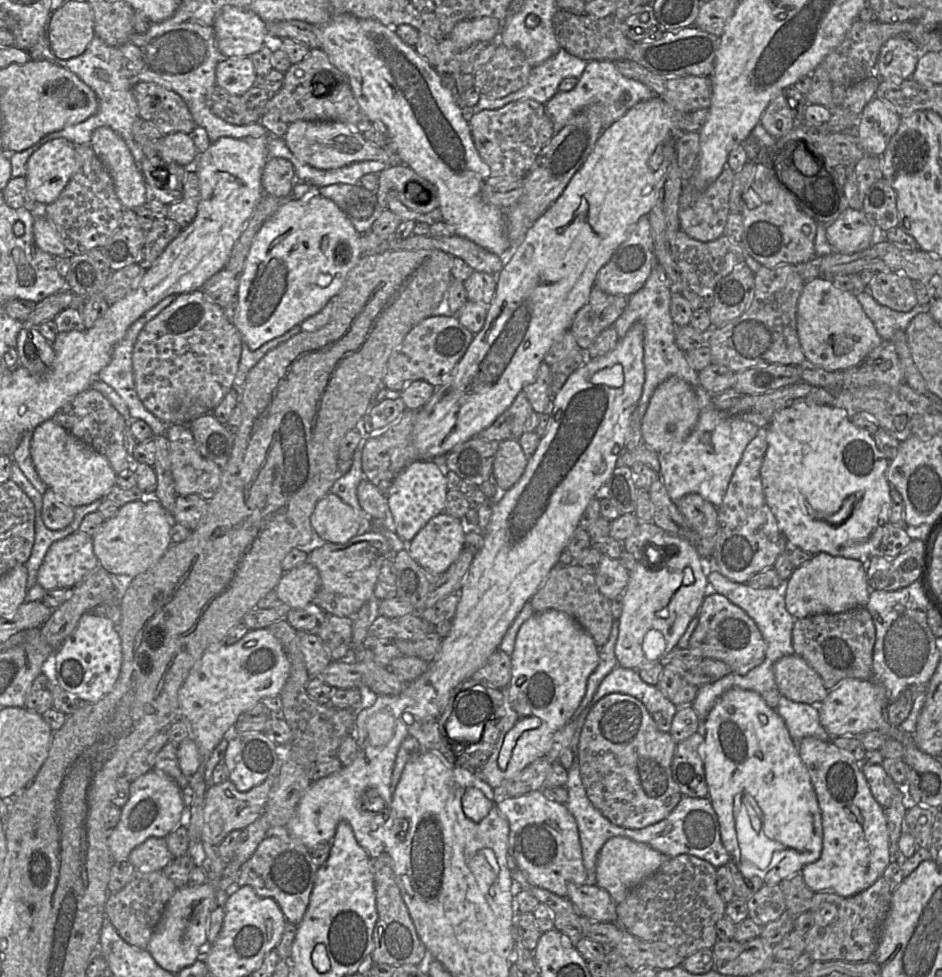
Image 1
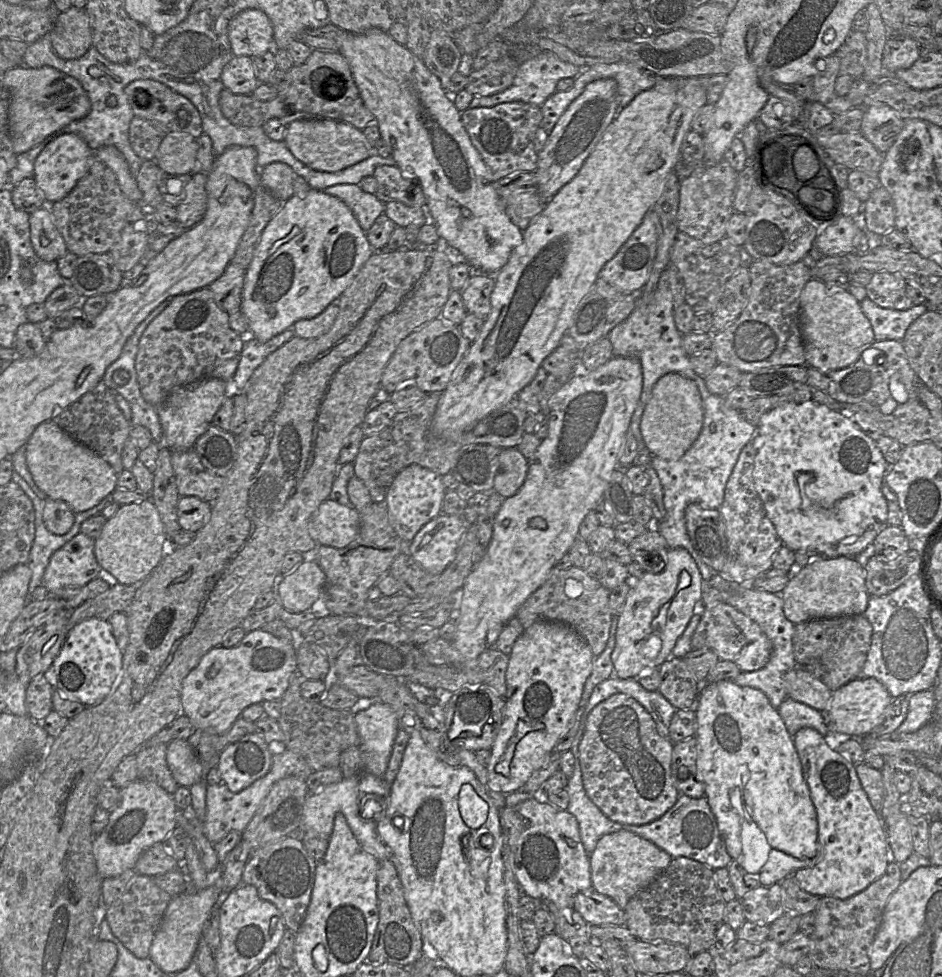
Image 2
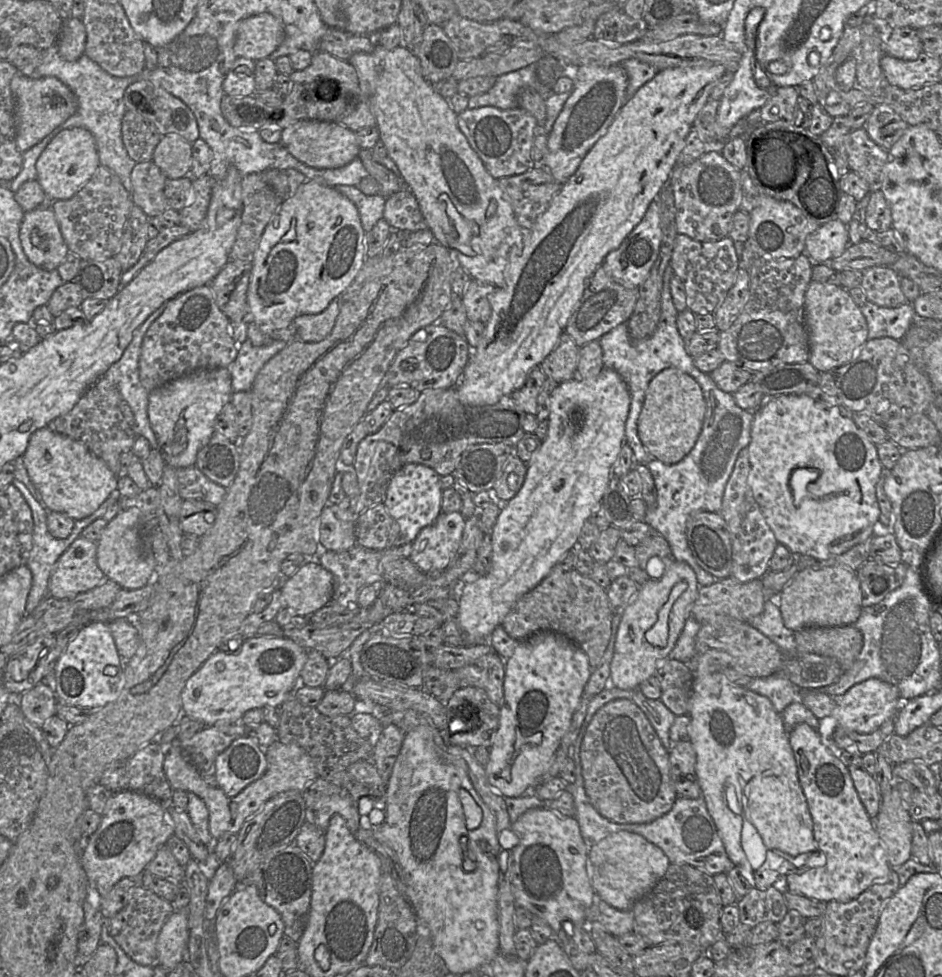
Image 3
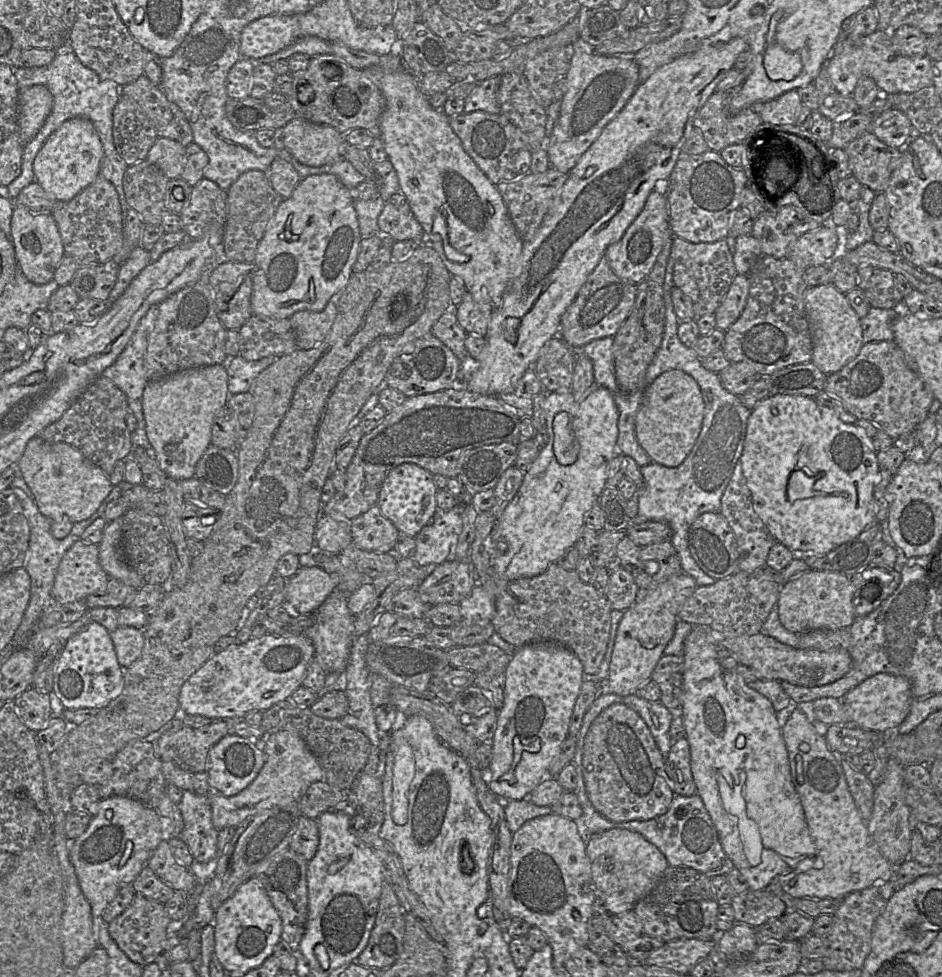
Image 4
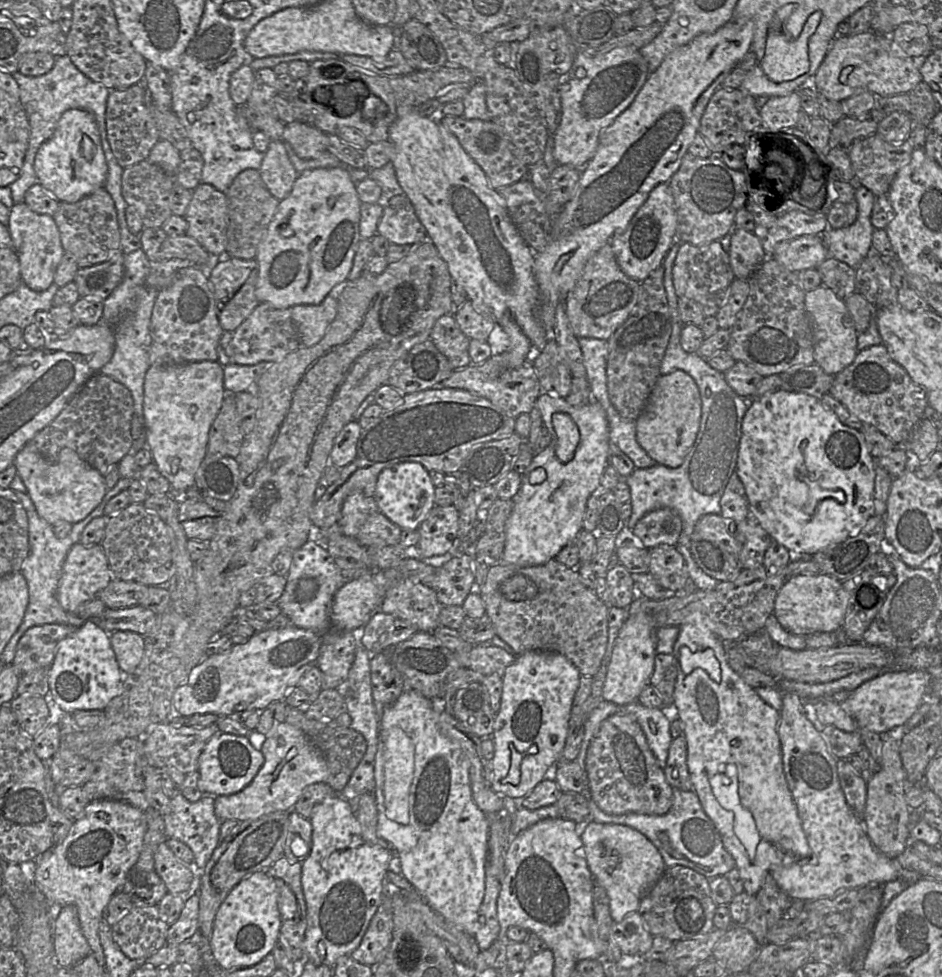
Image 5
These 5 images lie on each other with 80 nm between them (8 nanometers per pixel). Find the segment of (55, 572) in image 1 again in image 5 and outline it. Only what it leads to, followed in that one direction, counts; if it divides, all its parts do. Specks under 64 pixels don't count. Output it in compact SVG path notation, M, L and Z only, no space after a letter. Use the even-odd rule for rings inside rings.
M81 542L74 544L65 558L62 574L58 583L57 600L66 612L97 597L113 579L107 557L101 544L85 545Z

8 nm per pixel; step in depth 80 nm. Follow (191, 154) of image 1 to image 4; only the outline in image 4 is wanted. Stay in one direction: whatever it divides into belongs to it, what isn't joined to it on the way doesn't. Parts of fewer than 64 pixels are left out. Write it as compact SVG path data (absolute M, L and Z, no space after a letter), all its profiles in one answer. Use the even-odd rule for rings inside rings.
M158 137L146 161L155 165L168 179L181 178L186 163L186 147L166 137Z

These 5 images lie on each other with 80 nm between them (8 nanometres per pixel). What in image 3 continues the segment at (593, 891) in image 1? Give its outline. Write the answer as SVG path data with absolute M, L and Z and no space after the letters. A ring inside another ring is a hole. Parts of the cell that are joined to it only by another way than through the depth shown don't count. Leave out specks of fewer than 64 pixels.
M596 901L588 910L587 928L590 921L599 922L611 935L618 937L633 931L632 910L620 911L604 901Z

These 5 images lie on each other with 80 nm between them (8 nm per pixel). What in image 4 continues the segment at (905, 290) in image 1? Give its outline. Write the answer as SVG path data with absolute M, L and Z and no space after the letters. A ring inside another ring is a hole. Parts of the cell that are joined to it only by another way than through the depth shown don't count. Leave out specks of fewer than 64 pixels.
M872 266L858 268L857 287L863 291L871 307L891 309L903 303L904 296L897 289L895 275L890 270Z

